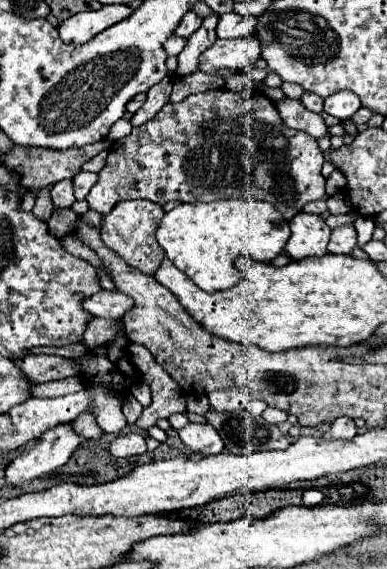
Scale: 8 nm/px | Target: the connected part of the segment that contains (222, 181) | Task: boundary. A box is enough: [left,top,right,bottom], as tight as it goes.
[88,88,326,220]

